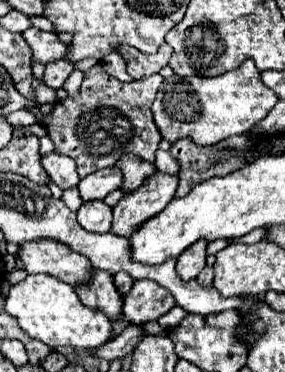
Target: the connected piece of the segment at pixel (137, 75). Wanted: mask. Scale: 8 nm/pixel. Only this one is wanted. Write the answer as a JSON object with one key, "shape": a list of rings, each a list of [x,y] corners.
{"shape":[[[120,45],[118,47],[118,53],[126,59],[128,63],[128,75],[132,79],[144,79],[144,77],[150,77],[154,73],[158,73],[162,67],[168,65],[170,61],[170,55],[172,55],[172,49],[170,45],[162,45],[158,49],[158,53],[154,55],[146,55],[146,53],[140,53],[138,49],[130,47],[130,45]]]}

